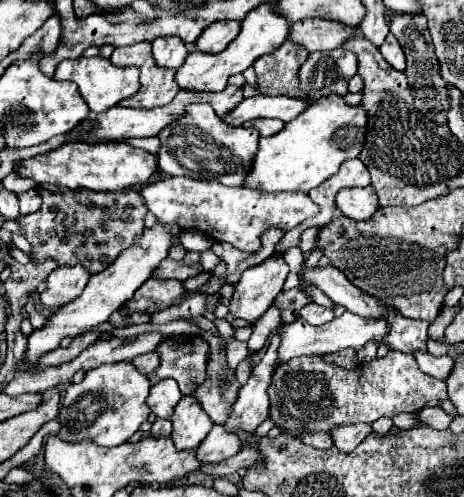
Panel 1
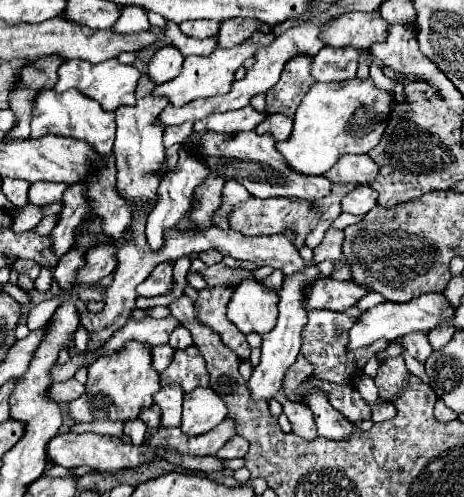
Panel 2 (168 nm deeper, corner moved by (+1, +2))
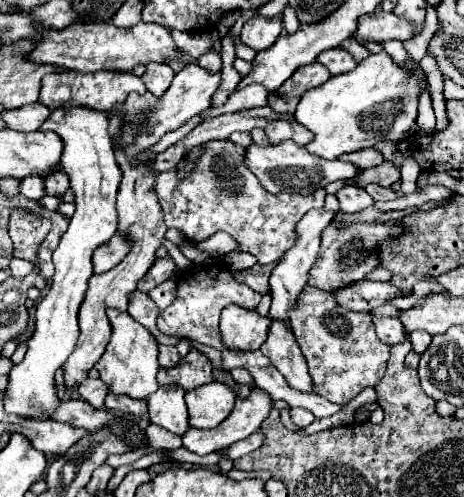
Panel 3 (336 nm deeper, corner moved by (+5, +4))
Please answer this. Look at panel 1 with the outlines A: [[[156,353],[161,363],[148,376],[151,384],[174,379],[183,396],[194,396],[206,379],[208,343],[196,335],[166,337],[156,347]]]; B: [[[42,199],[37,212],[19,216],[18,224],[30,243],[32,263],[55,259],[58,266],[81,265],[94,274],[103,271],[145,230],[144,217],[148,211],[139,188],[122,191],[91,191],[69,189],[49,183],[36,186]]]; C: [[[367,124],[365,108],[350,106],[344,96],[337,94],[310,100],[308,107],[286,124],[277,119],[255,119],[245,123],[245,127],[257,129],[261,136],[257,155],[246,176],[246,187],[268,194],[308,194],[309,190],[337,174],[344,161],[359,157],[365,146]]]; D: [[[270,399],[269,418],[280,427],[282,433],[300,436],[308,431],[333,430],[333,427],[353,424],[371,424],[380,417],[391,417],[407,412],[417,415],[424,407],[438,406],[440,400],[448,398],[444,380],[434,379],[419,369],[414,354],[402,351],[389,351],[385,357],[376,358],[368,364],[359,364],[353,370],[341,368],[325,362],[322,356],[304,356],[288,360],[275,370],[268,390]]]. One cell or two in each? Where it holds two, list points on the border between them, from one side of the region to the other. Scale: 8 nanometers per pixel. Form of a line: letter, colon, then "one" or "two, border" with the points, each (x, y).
A: one
B: one
C: two, border (286, 124), (281, 130), (270, 137), (261, 137)
D: one

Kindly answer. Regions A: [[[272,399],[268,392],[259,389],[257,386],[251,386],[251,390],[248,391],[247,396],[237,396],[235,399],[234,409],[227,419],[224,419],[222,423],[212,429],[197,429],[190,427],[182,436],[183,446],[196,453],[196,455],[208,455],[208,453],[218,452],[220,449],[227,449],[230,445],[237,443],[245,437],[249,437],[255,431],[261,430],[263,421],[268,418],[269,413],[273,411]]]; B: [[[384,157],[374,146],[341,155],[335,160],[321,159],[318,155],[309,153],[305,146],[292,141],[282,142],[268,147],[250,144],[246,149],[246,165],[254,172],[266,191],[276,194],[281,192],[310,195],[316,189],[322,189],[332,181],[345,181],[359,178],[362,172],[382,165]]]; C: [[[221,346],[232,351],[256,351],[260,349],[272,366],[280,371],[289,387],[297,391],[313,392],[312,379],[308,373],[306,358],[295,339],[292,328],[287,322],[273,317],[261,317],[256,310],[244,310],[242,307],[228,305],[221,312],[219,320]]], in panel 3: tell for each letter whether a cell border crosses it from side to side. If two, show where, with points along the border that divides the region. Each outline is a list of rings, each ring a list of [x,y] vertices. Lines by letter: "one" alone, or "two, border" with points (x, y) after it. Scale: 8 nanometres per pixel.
A: one
B: two, border (338, 158), (354, 162), (363, 170)
C: two, border (269, 317), (267, 335), (260, 348)

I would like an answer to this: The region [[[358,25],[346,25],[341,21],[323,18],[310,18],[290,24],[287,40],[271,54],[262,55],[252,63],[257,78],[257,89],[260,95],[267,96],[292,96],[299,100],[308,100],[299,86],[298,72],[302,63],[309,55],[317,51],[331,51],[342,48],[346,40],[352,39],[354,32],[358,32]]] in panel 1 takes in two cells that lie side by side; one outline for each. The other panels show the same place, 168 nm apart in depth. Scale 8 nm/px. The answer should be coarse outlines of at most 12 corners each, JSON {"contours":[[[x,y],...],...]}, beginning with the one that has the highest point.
{"contours":[[[333,19],[290,24],[287,40],[310,54],[342,48],[358,29]],[[285,40],[252,63],[260,95],[308,100],[298,72],[310,53]]]}

